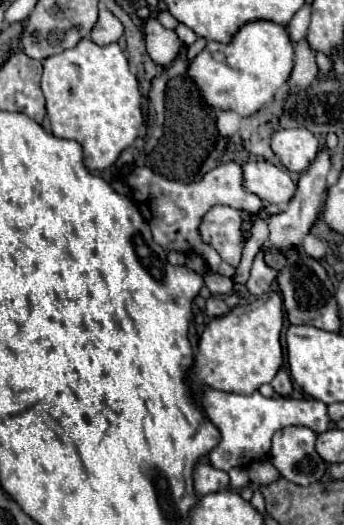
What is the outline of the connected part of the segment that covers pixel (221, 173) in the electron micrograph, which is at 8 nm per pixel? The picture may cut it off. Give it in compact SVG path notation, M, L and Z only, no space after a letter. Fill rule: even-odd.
M234 162L220 164L214 170L210 170L202 180L190 182L190 184L166 180L160 174L154 174L150 168L132 168L132 172L128 174L128 184L134 192L132 200L140 208L146 222L150 224L156 244L160 244L166 252L170 252L170 250L188 252L190 248L194 248L214 272L228 276L228 278L234 274L234 268L230 264L226 264L210 244L204 244L204 240L200 240L198 228L200 228L200 220L204 218L204 214L216 204L242 208L248 214L256 214L262 210L262 206L264 206L262 200L256 194L248 192L242 182L244 182L242 166L234 164Z

